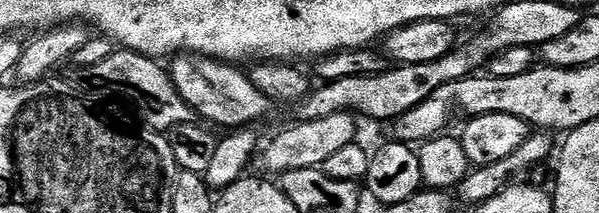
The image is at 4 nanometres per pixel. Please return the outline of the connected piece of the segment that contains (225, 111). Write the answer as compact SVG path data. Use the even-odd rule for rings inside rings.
M178 54L172 57L170 64L173 65L168 65L167 71L179 94L193 107L194 113L202 121L218 129L240 130L256 125L256 120L263 119L271 108L267 94L263 94L263 90L259 90L255 82L251 82L248 75L244 71L240 72L237 69L240 67L232 63L213 60L209 56Z

